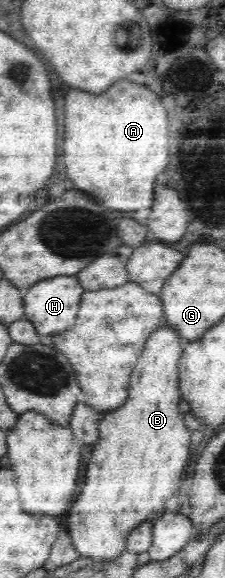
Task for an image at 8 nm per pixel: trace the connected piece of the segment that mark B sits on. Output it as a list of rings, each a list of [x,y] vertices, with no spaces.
[[[164,322],[145,344],[131,376],[127,402],[99,420],[99,442],[89,458],[81,494],[67,514],[66,531],[80,557],[113,562],[126,552],[131,530],[149,521],[151,514],[165,512],[167,500],[178,492],[192,435],[183,423],[179,385],[181,348],[187,345]]]

